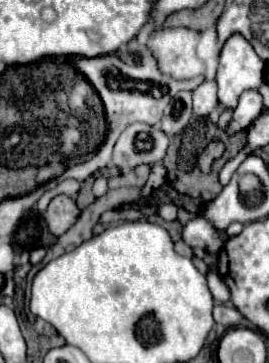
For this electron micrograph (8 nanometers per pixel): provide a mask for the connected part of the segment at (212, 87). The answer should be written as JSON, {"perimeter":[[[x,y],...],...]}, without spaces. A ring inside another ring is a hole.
{"perimeter":[[[215,80],[203,82],[193,92],[193,114],[197,118],[205,118],[211,114],[211,110],[217,106],[217,84]]]}

